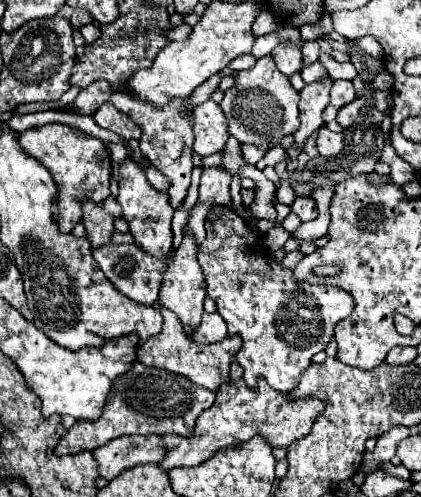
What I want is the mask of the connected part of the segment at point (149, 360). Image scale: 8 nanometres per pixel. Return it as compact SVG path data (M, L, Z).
M157 306L163 314L163 330L157 336L151 336L143 346L139 346L137 350L137 360L145 366L155 366L167 372L175 372L185 376L187 380L195 382L197 386L203 386L211 392L217 392L219 386L223 382L229 382L229 366L235 360L235 354L239 352L241 346L241 338L233 336L233 338L225 338L223 342L217 344L195 344L193 340L189 340L181 328L181 322L175 314L171 314L169 310Z

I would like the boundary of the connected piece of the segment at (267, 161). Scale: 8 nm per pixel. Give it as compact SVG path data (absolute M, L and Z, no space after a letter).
M276 146L269 149L267 154L256 163L256 166L259 170L263 170L266 166L274 167L286 156L288 156L286 150L281 146Z

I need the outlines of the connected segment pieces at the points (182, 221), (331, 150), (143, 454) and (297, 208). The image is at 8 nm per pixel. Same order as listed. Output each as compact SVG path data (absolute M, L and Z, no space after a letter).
M179 210L177 215L173 215L172 219L172 232L173 232L173 253L177 250L181 244L181 238L183 238L183 228L187 224L187 216L189 216L189 211Z
M327 126L319 128L317 134L317 150L321 156L337 156L343 148L343 134L331 132Z
M121 436L93 452L101 460L101 478L113 480L119 472L135 468L137 464L159 462L165 456L165 446L159 436Z
M297 196L295 202L291 204L291 212L295 212L303 222L315 220L317 218L317 204L311 196Z

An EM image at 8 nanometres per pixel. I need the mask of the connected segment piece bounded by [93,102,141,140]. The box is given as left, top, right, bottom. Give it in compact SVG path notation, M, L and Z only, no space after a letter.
M105 102L97 112L95 112L95 122L101 126L101 128L107 128L119 136L123 136L125 140L131 140L131 138L139 138L141 136L141 130L139 126L135 126L135 122L131 122L131 118L127 114L123 114L121 110L117 110L111 102Z

